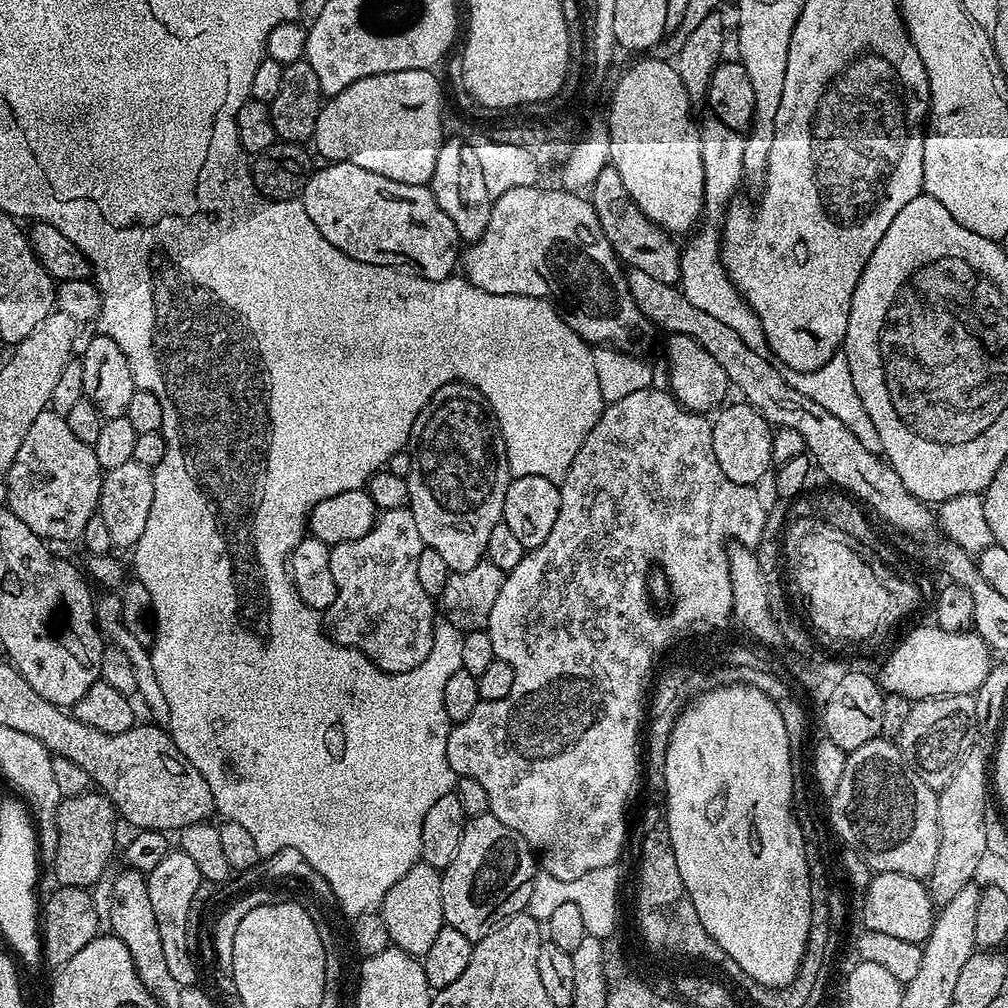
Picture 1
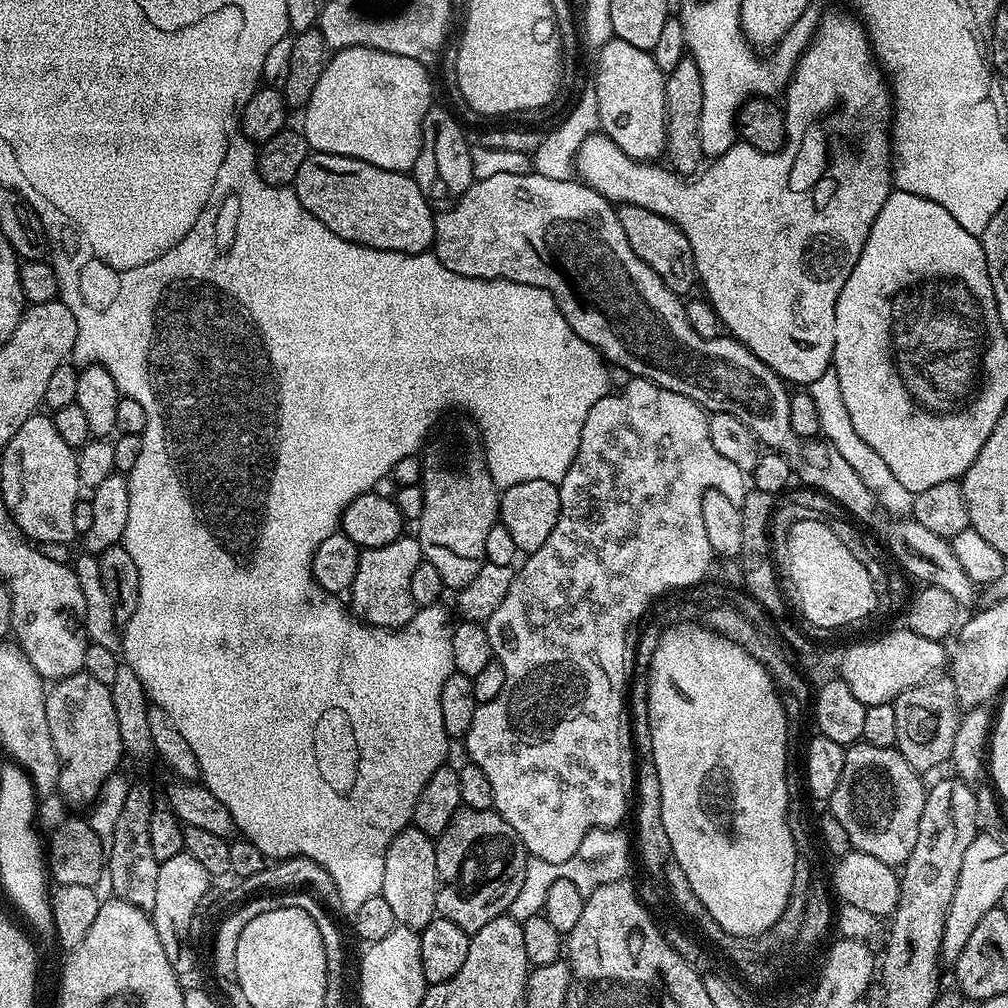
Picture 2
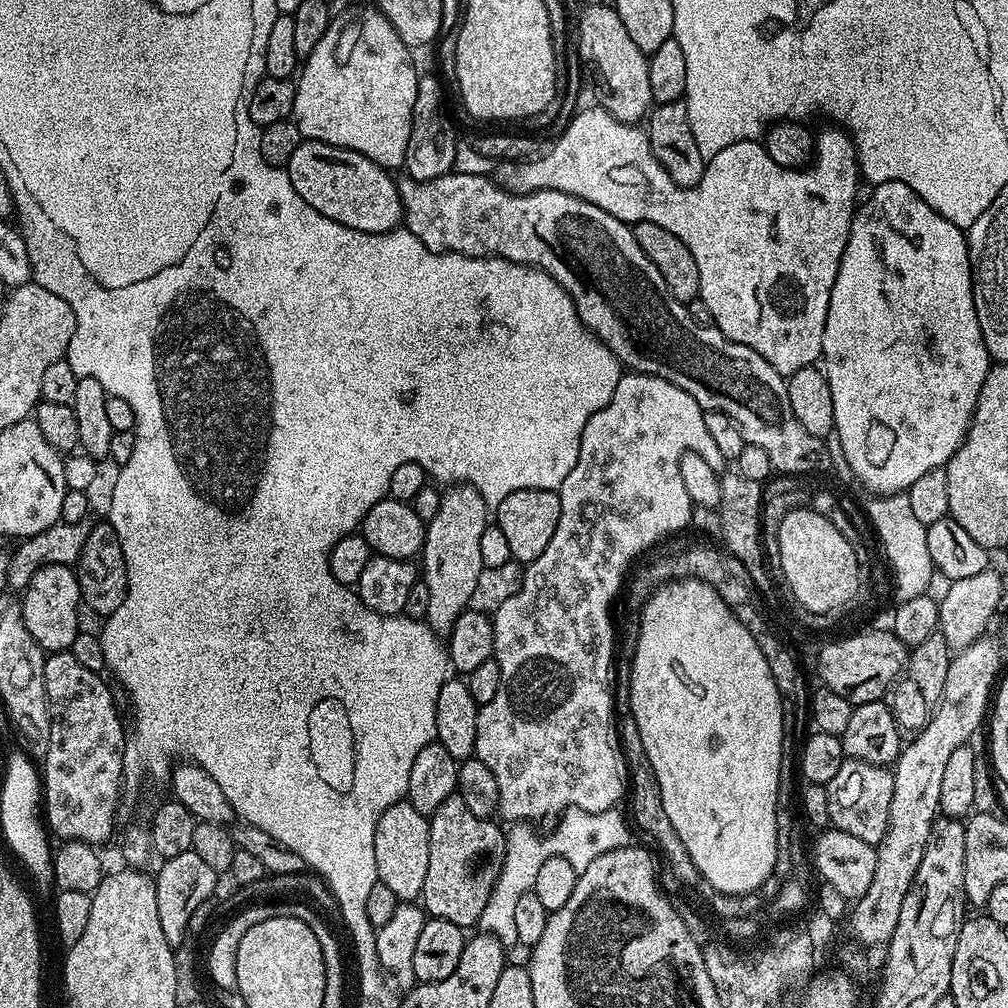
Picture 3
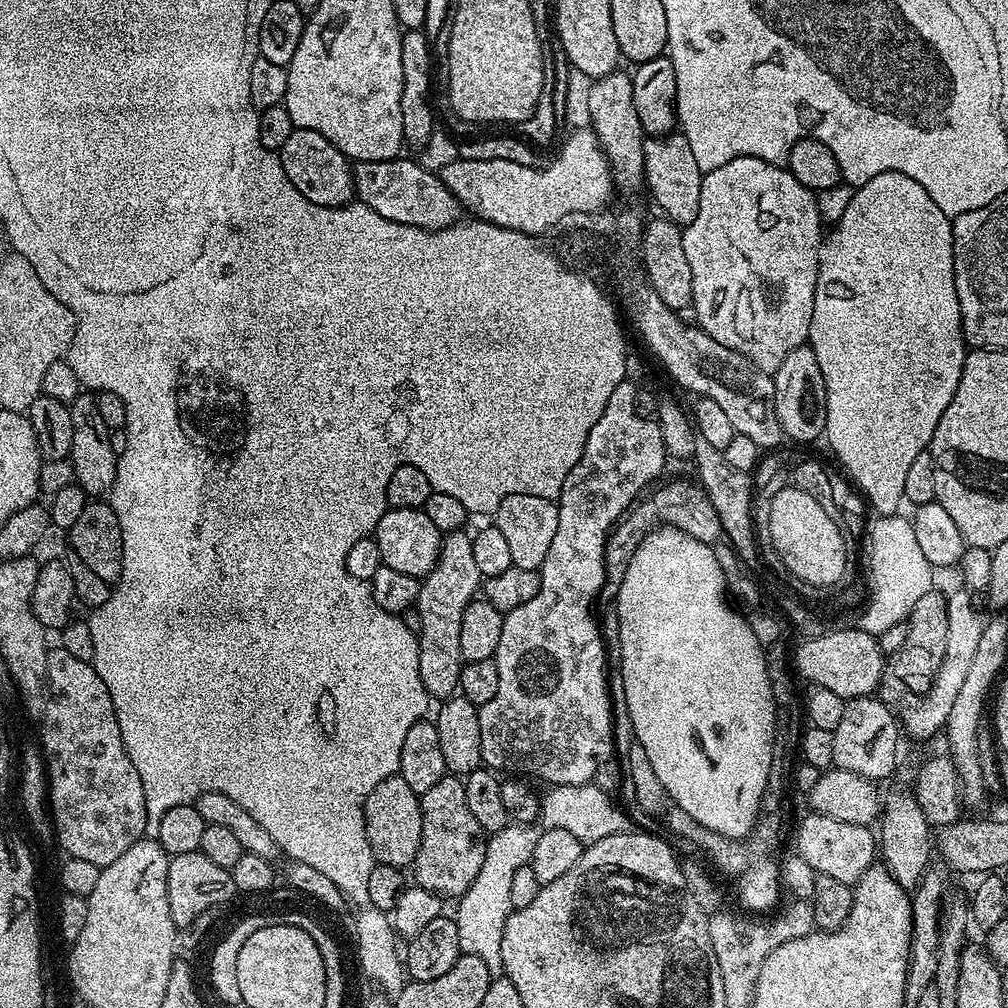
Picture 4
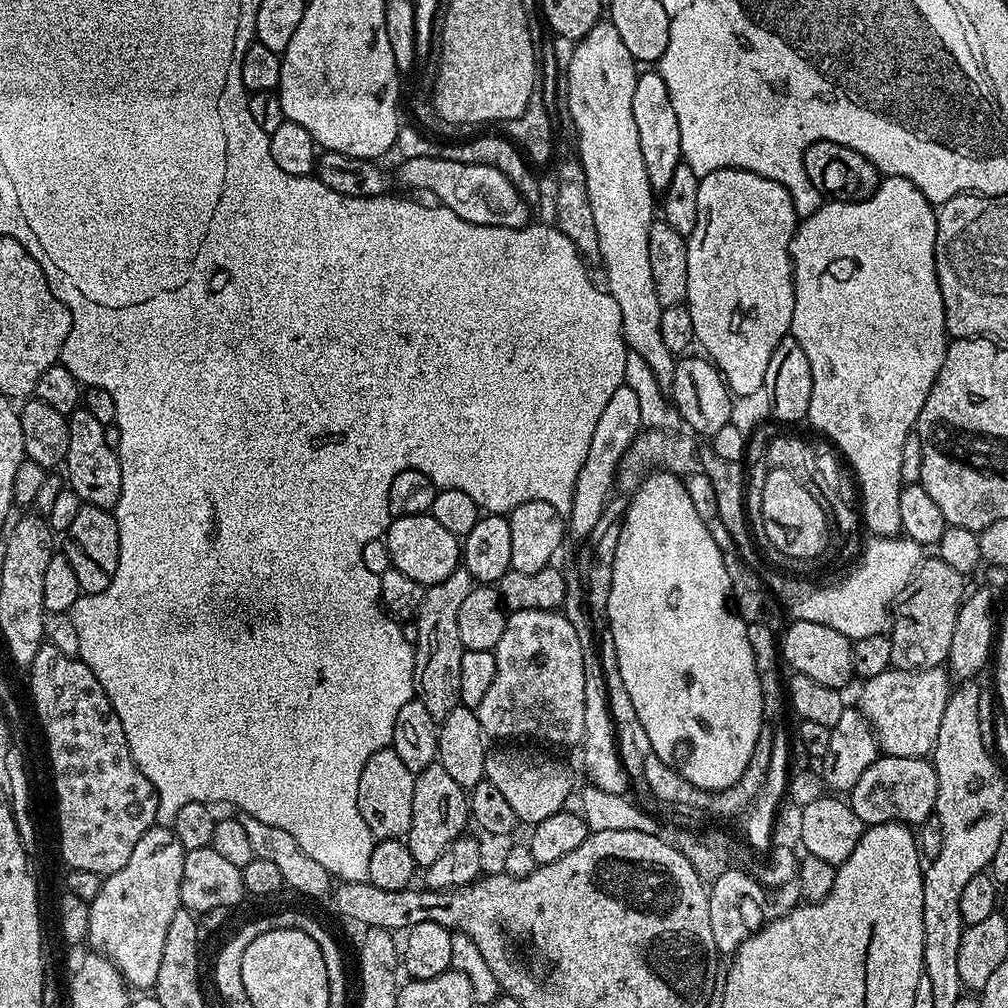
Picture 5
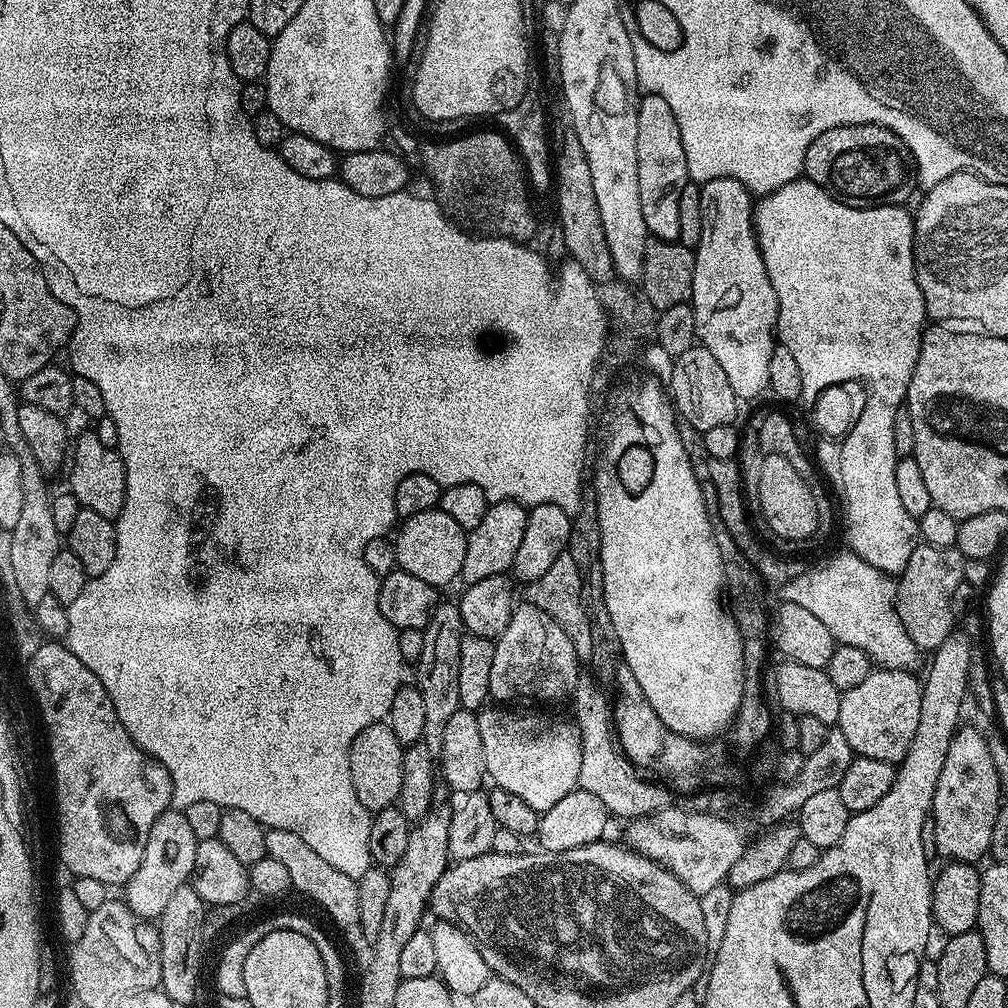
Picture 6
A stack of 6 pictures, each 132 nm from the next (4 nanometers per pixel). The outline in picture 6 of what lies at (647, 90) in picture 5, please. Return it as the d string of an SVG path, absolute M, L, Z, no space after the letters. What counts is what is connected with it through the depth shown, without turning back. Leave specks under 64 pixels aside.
M644 94L638 100L638 195L642 202L642 219L646 222L646 230L649 237L657 240L679 240L680 235L680 204L682 203L682 190L690 183L688 178L688 171L686 170L686 150L682 150L682 134L678 131L678 118L674 118L674 110L670 110L670 106L666 103L666 98L661 96L653 96L651 94Z

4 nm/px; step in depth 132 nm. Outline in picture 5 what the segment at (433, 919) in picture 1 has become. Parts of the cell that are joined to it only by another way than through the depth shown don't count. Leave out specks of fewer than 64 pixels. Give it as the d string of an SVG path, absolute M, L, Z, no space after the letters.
M391 746L370 754L366 766L362 766L362 778L358 778L358 810L376 840L407 837L412 825L410 810L414 810L415 781L413 772L405 766L402 758L398 758Z

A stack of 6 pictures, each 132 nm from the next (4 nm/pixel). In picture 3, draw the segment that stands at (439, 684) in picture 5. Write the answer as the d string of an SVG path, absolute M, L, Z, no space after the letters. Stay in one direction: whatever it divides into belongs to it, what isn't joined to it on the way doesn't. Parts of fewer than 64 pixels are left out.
M471 484L449 487L441 495L438 514L427 521L422 549L422 583L426 590L430 590L430 610L426 622L441 638L452 633L458 614L466 611L470 594L474 594L478 574L482 574L485 567L481 553L482 530L486 530L489 523L489 506L480 491Z

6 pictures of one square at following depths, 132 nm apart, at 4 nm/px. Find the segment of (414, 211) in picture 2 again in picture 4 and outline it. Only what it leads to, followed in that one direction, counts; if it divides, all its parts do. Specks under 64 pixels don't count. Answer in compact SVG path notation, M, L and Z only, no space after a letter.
M293 127L290 138L279 150L282 170L286 170L286 178L294 182L294 187L302 194L302 198L310 198L318 206L341 207L353 199L352 186L353 165L347 156L344 156L322 134L314 130Z

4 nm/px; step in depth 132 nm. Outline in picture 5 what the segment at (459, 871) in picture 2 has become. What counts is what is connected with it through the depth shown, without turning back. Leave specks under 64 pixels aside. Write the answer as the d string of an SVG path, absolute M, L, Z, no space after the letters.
M433 762L422 771L415 773L414 810L410 810L410 830L406 843L410 854L414 854L414 862L418 866L427 866L434 862L450 846L450 842L469 827L470 813L468 811L469 793L446 770L442 770L439 762Z

